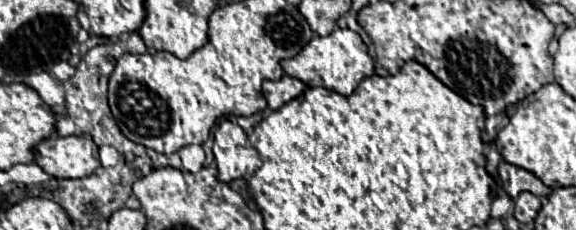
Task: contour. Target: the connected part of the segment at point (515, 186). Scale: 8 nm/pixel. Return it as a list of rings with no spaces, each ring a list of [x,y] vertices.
[[[500,161],[498,165],[498,175],[502,179],[502,185],[504,185],[504,191],[510,195],[510,199],[516,199],[522,191],[528,191],[528,193],[534,193],[538,197],[546,197],[550,195],[550,187],[546,187],[536,175],[532,175],[530,171],[526,169],[520,169],[516,165],[510,165],[506,161]]]

